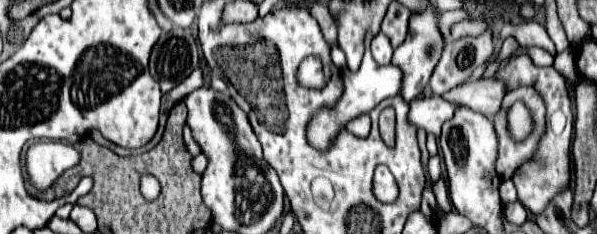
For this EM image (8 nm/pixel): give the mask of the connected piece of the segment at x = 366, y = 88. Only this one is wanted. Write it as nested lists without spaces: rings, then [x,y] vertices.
[[[367,31],[367,37],[365,37],[365,53],[363,55],[363,63],[359,67],[357,73],[351,73],[349,69],[343,71],[343,95],[339,97],[339,101],[331,107],[321,107],[317,109],[309,123],[307,123],[307,141],[317,147],[319,151],[329,151],[335,137],[345,129],[345,125],[353,119],[353,117],[359,117],[359,115],[365,115],[369,113],[377,103],[381,103],[383,99],[387,97],[393,97],[393,95],[399,95],[399,89],[401,89],[401,71],[393,65],[387,65],[387,67],[381,67],[375,63],[375,59],[371,57],[370,44],[373,39],[373,34]]]

